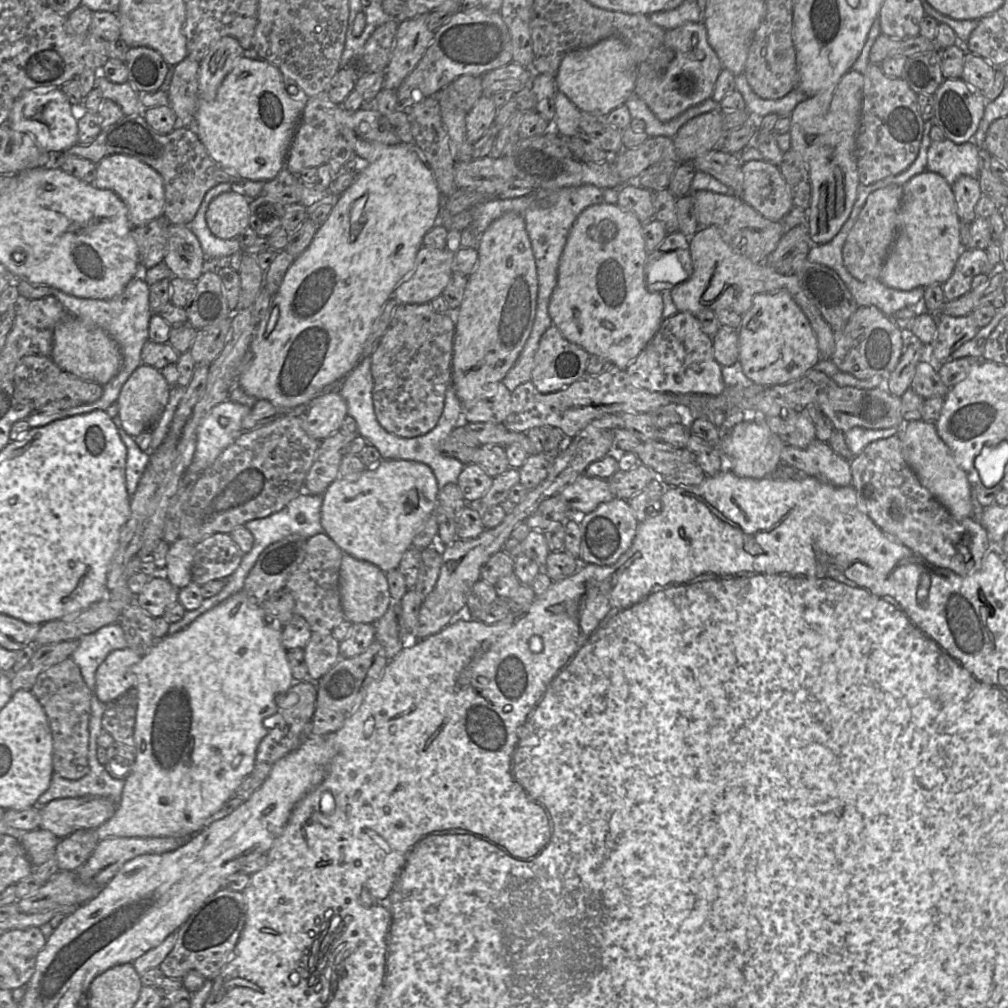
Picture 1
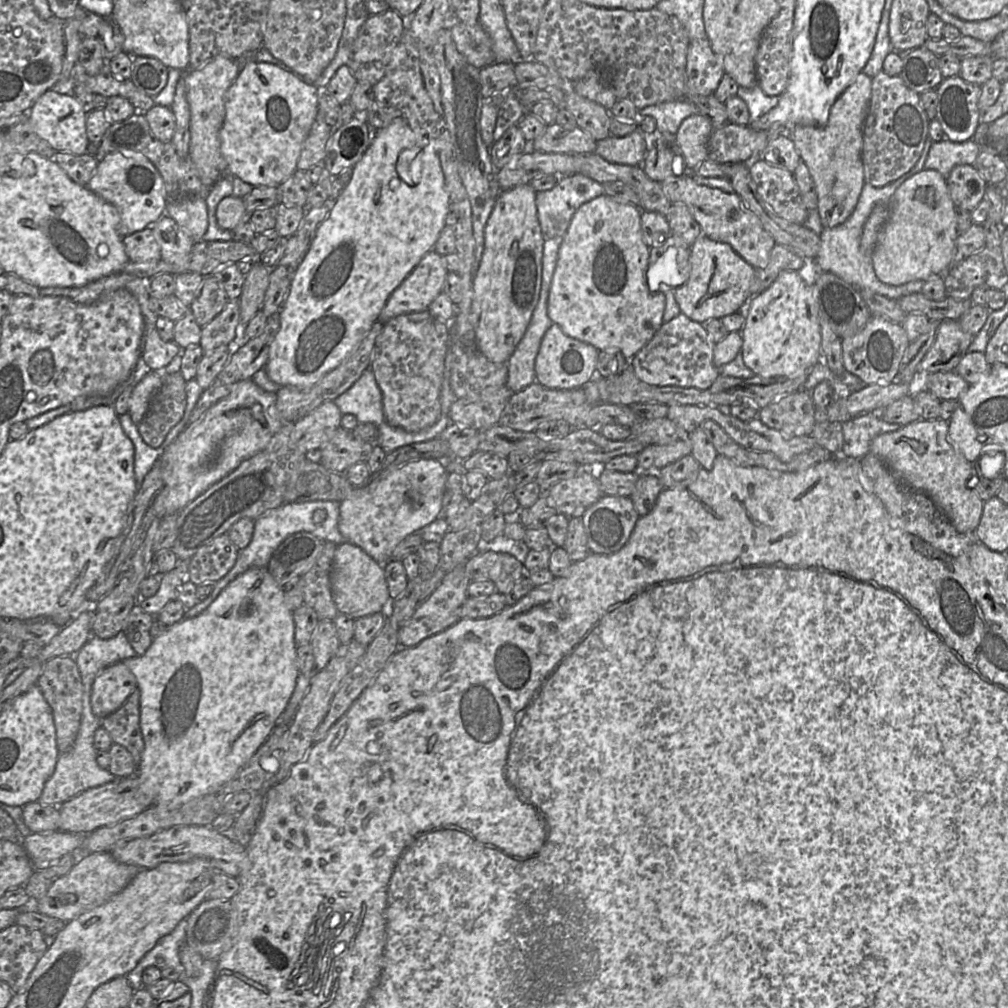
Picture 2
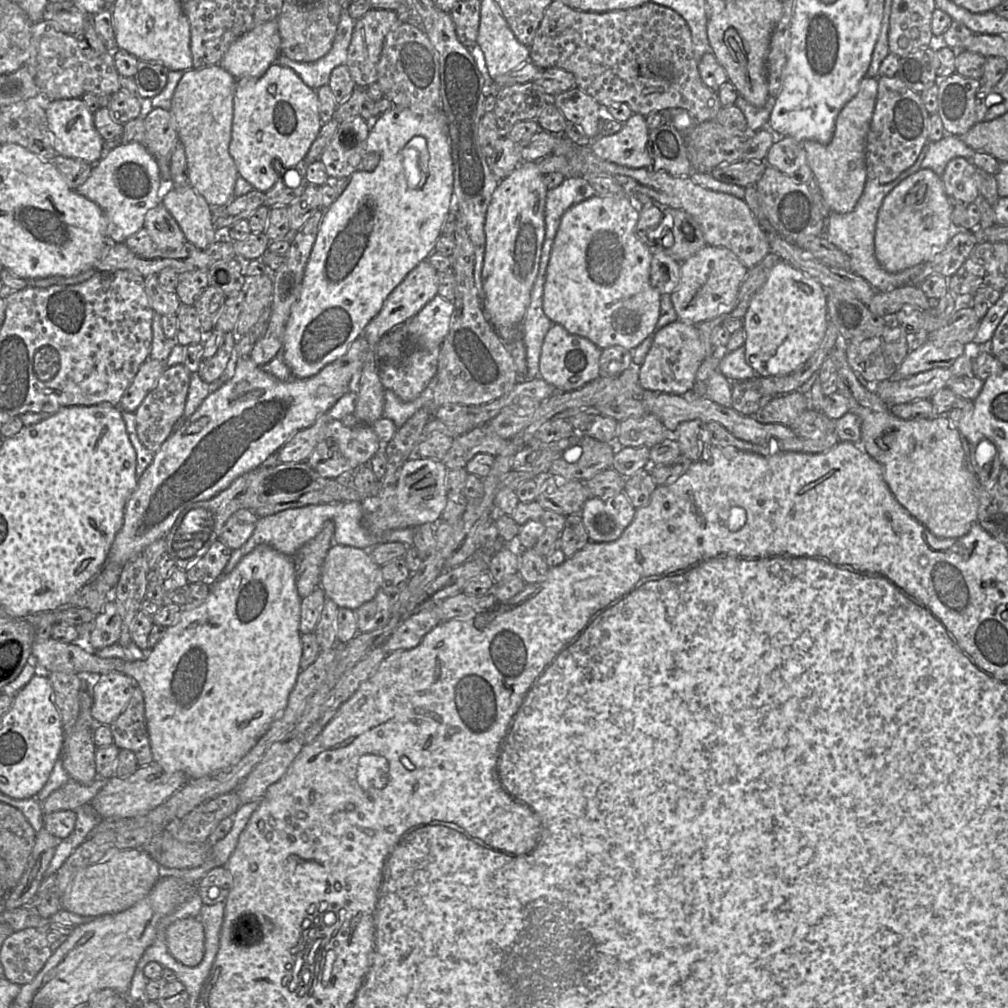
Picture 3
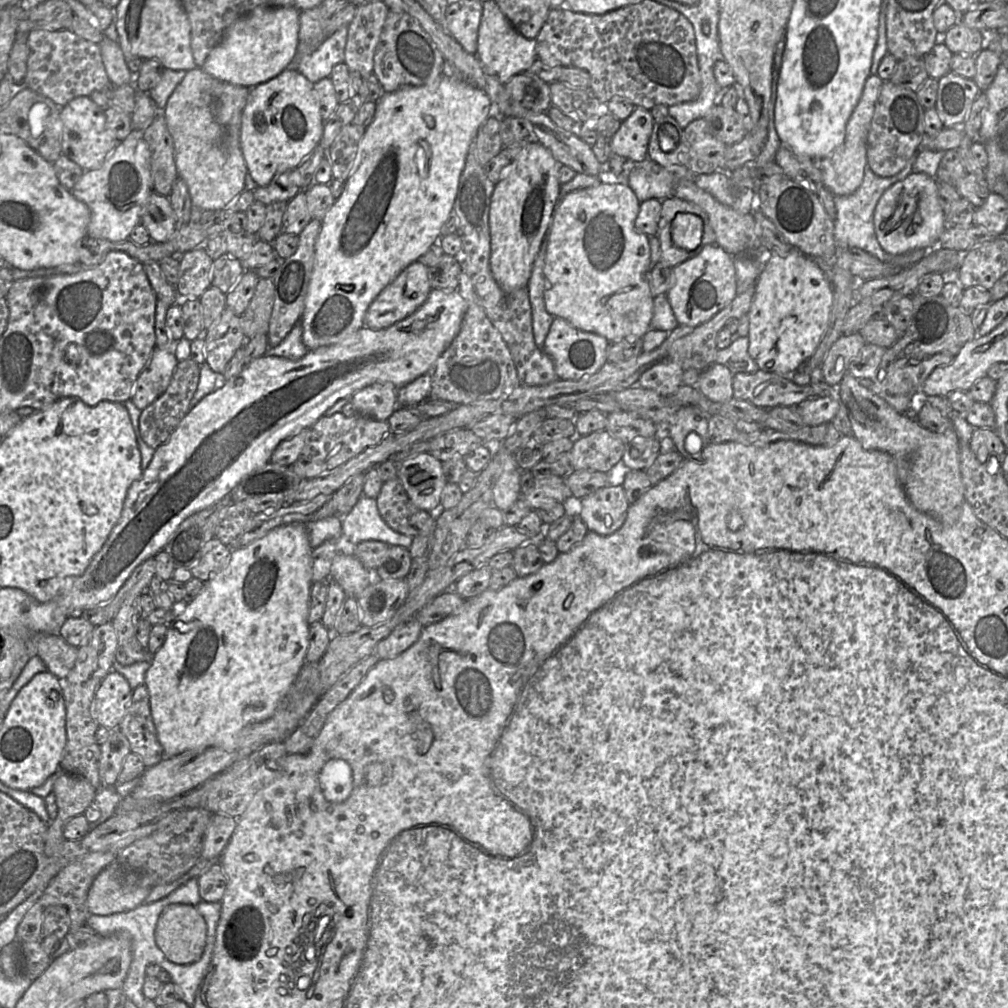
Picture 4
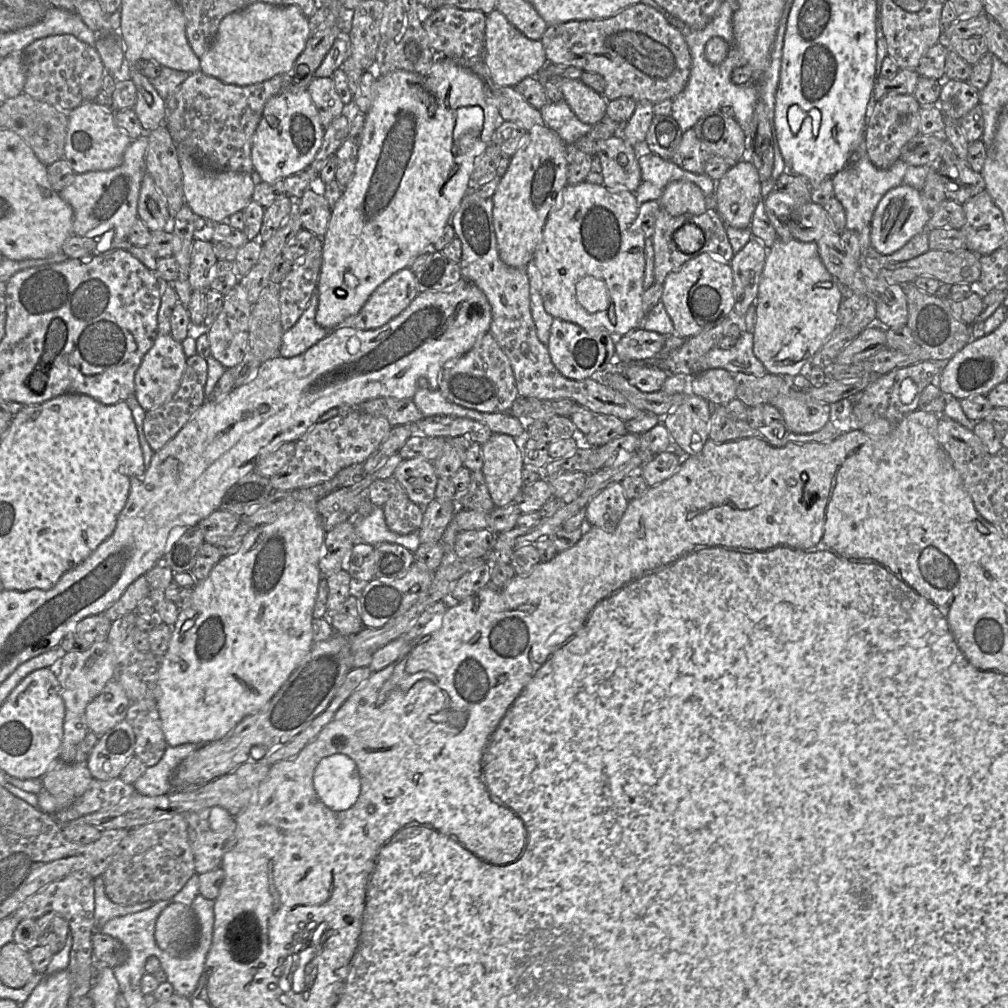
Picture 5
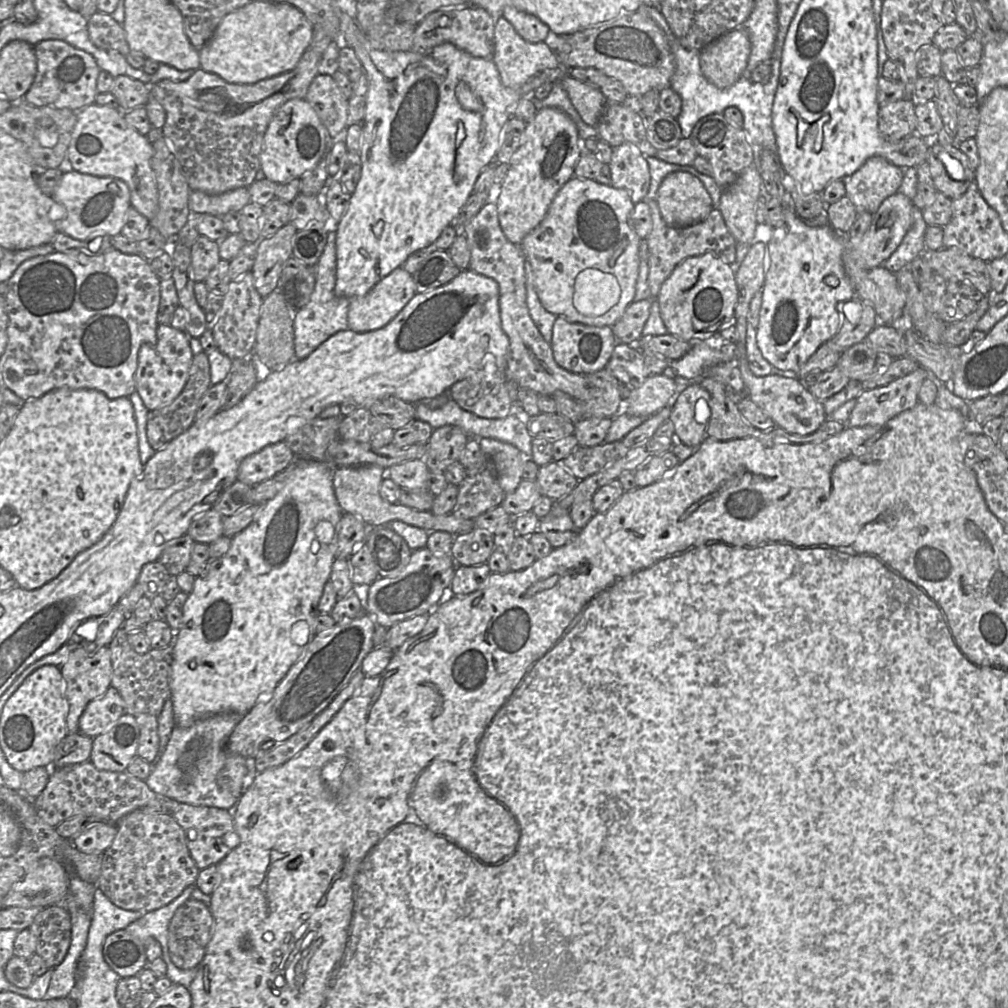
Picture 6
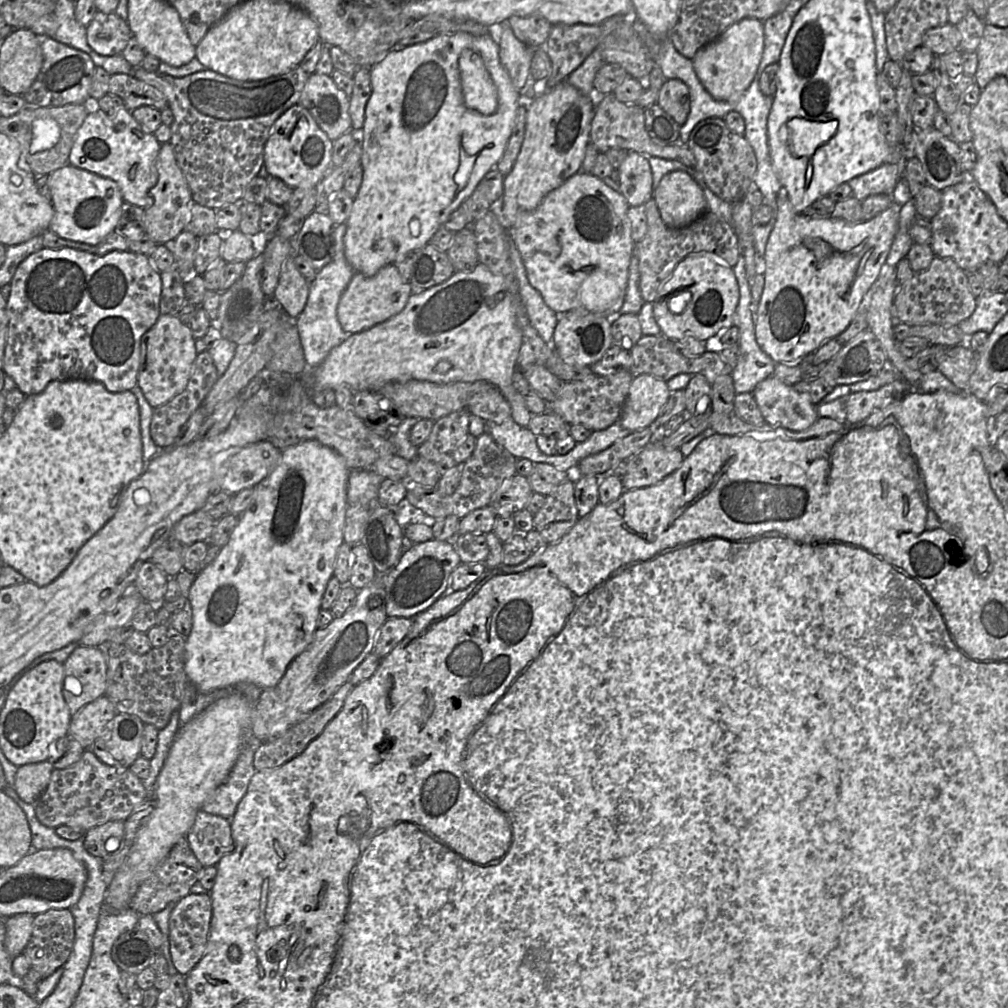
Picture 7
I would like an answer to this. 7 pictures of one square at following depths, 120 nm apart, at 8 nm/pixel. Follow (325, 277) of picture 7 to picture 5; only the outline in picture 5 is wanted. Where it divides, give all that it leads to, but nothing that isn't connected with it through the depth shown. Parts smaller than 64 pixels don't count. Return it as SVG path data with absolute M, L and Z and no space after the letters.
M315 291L299 320L284 332L279 350L281 357L299 356L330 333L330 330L319 326L315 321L318 303L318 293Z

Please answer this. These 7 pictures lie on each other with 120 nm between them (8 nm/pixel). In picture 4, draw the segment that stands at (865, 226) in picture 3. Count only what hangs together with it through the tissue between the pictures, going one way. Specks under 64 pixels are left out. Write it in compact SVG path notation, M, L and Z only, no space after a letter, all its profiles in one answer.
M915 153L906 163L905 167L896 175L891 177L880 177L876 175L867 165L864 171L864 178L859 188L849 195L834 195L834 203L837 212L834 220L834 236L839 246L849 246L862 249L880 261L889 263L901 268L909 267L919 262L930 249L916 249L905 254L891 255L886 253L880 246L874 229L873 217L876 205L883 193L893 184L905 179L911 172L914 162L917 159Z

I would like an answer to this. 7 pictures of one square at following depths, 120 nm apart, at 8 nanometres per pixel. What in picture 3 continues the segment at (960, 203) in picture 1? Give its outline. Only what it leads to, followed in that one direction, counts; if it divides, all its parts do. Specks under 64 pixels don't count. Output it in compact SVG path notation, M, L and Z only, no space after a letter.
M964 157L951 159L941 179L947 196L965 204L973 203L980 195L976 167Z

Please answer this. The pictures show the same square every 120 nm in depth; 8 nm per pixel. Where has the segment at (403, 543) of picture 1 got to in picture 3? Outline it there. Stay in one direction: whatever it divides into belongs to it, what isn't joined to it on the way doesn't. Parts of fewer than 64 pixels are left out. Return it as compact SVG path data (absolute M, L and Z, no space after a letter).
M413 456L402 466L393 497L373 496L362 501L364 524L374 536L390 530L412 528L441 519L448 500L448 469L437 459Z

